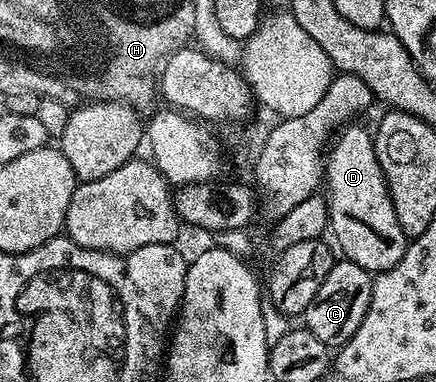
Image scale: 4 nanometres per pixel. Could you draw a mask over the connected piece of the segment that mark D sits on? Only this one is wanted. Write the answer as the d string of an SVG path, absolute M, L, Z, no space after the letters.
M356 122L349 123L341 131L345 132L331 141L324 160L322 180L326 188L328 184L326 199L330 232L336 235L344 251L341 253L367 272L379 274L396 265L408 249L410 240L402 226L398 226L398 214L394 214L388 183L378 166L373 133L358 125Z

